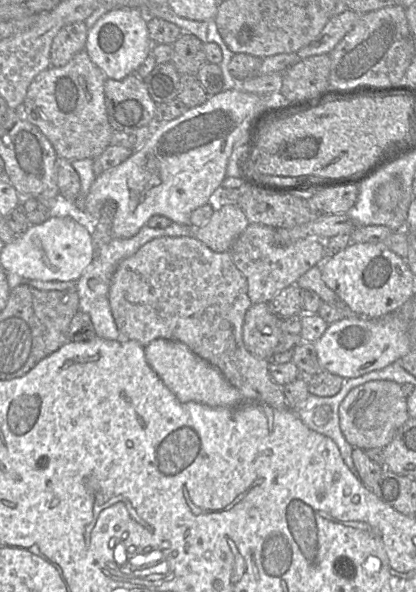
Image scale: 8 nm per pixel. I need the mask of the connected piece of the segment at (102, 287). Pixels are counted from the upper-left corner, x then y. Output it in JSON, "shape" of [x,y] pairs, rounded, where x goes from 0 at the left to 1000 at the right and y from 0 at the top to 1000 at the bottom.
{"shape":[[[413,375],[397,387],[368,387],[351,378],[322,399],[313,402],[272,402],[260,412],[233,422],[226,438],[183,476],[183,488],[190,498],[190,524],[212,529],[228,505],[243,500],[260,500],[269,466],[293,439],[322,431],[353,409],[394,399],[464,400],[464,387],[459,382],[421,375]]]}

